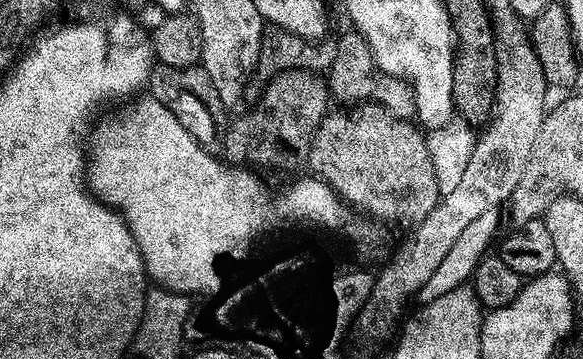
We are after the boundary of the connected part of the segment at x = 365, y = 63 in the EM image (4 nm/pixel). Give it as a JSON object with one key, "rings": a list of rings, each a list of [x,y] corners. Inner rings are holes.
{"rings":[[[349,30],[341,39],[335,41],[337,53],[333,56],[332,67],[326,72],[328,90],[333,101],[341,100],[341,105],[355,106],[361,102],[381,104],[387,112],[412,120],[416,114],[416,99],[412,85],[393,76],[378,74],[378,69],[370,46],[359,32]]]}

